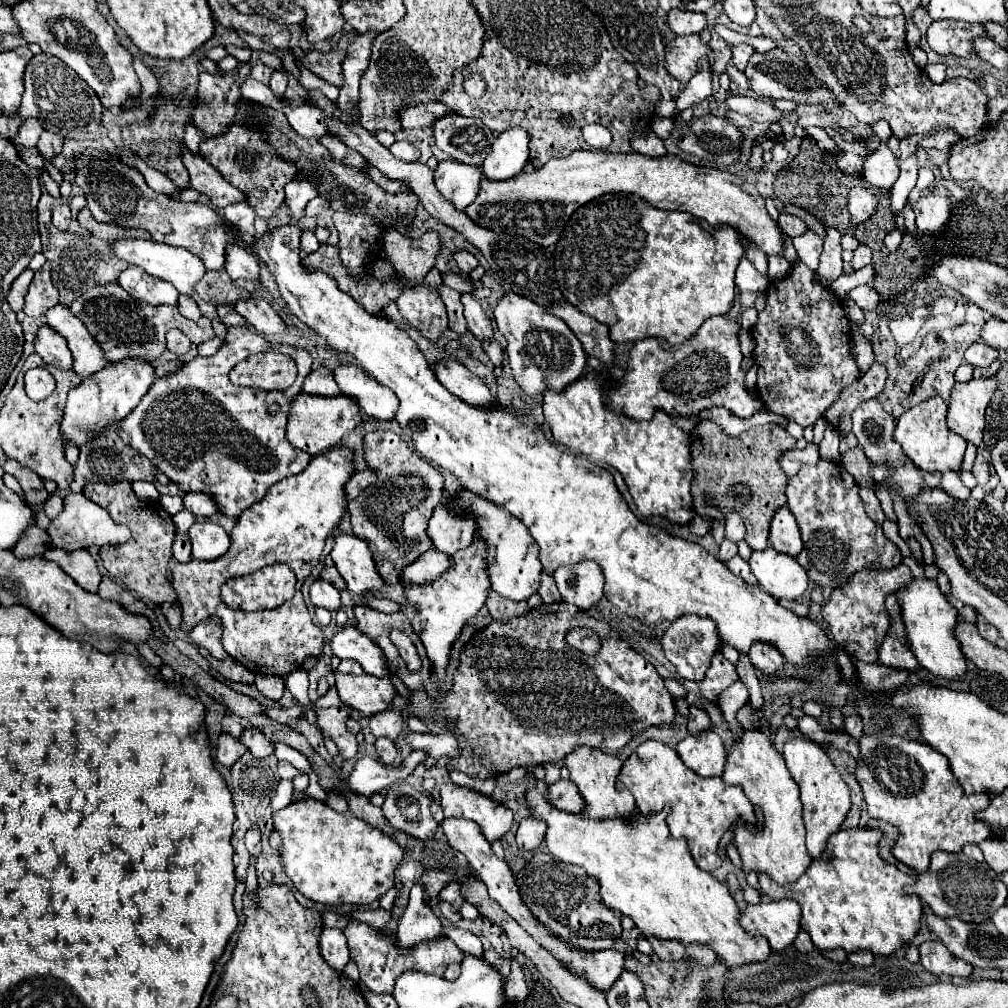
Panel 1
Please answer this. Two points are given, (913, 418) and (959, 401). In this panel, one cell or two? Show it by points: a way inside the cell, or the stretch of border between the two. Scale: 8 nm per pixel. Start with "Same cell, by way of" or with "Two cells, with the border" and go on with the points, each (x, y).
Two cells, with the border (948, 402), (946, 417), (948, 427), (950, 428), (950, 431), (953, 431), (954, 433), (960, 435), (960, 437), (963, 437), (967, 441), (967, 443)

